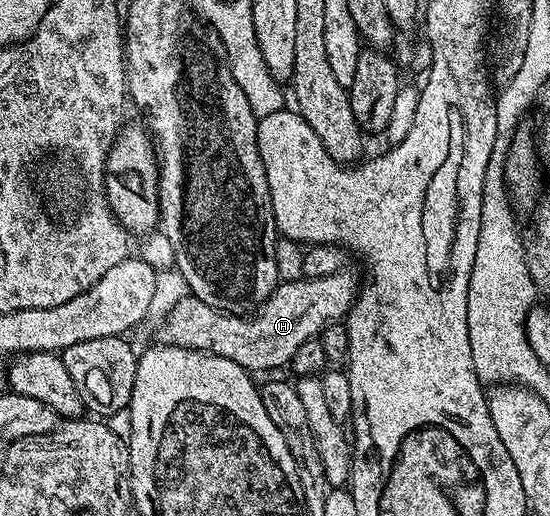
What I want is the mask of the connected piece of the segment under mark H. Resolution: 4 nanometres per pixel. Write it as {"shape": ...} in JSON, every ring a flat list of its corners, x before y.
{"shape":[[340,270,327,277,282,281,254,315,235,316,222,312,209,306,209,302,201,302,201,298,188,294,162,317,158,339,172,348,188,348,229,358,229,362,237,362,237,366,252,374,271,372,274,368,286,369,300,346,316,339,324,328,338,325,355,305,361,284,347,271]]}

